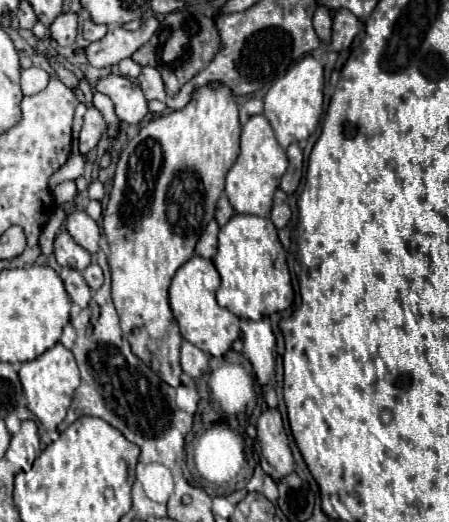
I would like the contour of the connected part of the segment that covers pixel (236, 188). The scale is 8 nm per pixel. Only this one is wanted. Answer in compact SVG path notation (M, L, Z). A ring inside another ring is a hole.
M262 114L252 116L242 126L240 156L226 176L226 196L228 196L230 204L234 206L234 210L240 214L268 216L270 208L272 208L272 196L274 196L276 188L280 186L280 178L286 172L286 168L288 168L286 150L282 146L278 146L270 122Z

